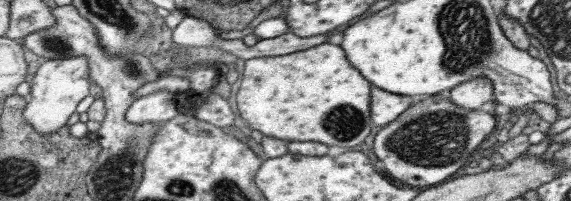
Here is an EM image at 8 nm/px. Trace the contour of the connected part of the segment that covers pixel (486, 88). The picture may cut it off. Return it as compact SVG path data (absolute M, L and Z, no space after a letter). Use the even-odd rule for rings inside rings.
M474 77L448 90L448 100L463 109L477 109L492 99L492 83L486 77Z

